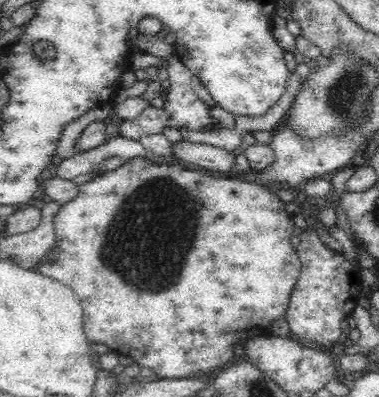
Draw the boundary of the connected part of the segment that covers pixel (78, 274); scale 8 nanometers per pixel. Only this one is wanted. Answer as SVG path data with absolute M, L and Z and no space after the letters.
M135 157L112 171L97 175L78 186L77 196L60 206L54 218L54 231L59 258L52 264L43 260L37 271L68 286L78 297L83 311L83 328L90 343L105 344L110 351L129 356L133 364L153 370L153 376L163 379L195 380L207 372L219 370L233 360L233 346L269 334L269 326L277 318L285 318L291 293L302 267L297 250L289 241L296 232L285 203L271 191L257 183L241 179L215 178L204 171L198 172L181 165L152 163Z

